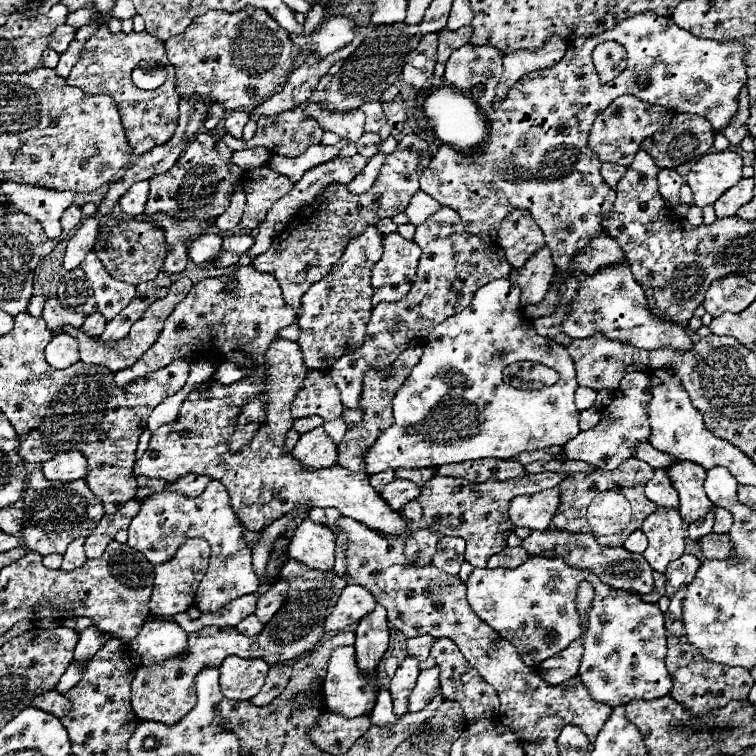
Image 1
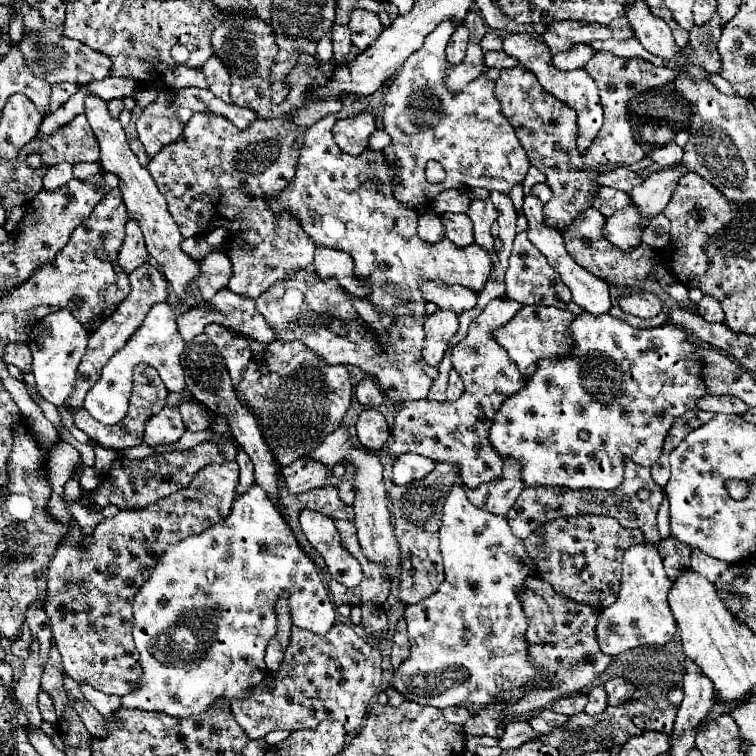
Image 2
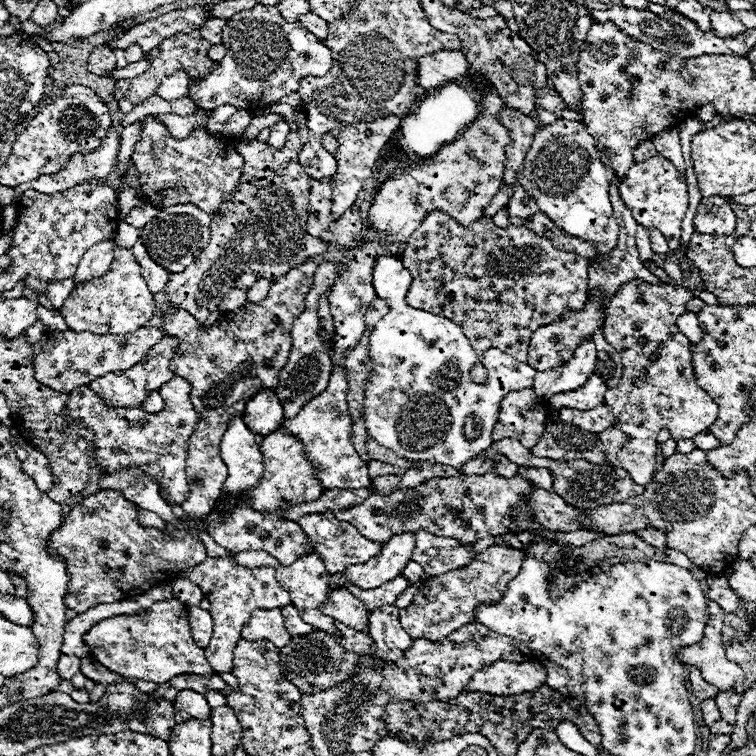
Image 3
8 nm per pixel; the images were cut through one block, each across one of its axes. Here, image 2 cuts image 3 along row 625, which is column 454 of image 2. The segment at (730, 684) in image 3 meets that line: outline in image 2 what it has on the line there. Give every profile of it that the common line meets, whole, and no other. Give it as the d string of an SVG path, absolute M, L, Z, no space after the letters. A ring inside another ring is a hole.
M456 706L442 710L442 714L444 714L444 718L446 718L448 722L454 722L454 724L464 724L464 722L472 716L468 708L456 708Z

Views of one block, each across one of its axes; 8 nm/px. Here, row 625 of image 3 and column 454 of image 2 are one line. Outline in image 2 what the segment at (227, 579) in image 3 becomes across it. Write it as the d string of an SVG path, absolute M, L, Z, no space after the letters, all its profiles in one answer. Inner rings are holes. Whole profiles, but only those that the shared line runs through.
M465 213L442 214L444 236L452 240L456 246L470 246L474 243L473 223Z

